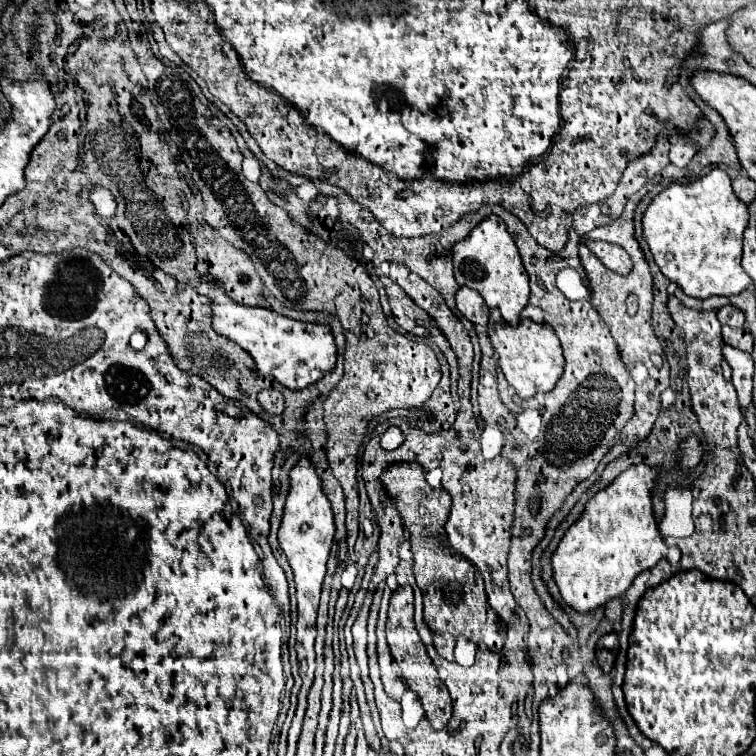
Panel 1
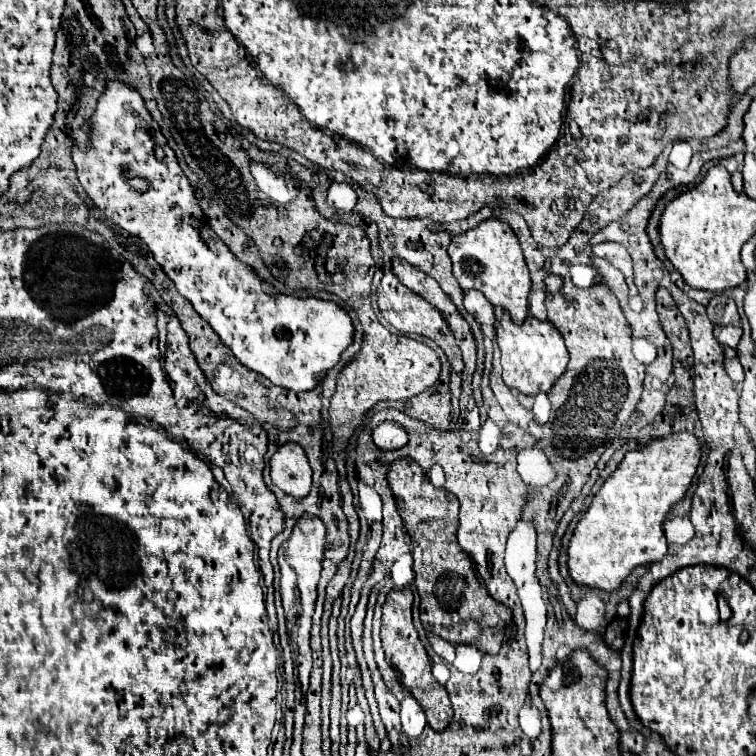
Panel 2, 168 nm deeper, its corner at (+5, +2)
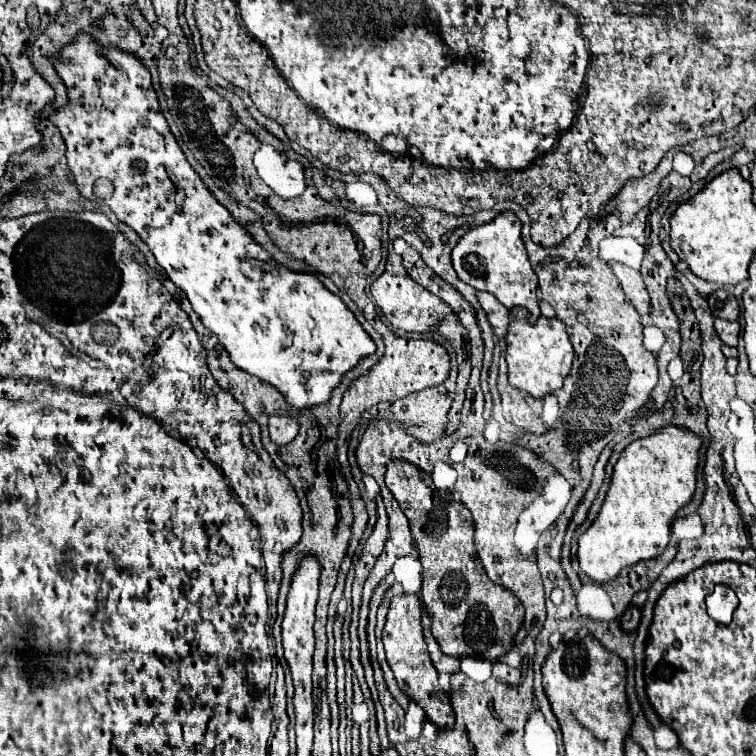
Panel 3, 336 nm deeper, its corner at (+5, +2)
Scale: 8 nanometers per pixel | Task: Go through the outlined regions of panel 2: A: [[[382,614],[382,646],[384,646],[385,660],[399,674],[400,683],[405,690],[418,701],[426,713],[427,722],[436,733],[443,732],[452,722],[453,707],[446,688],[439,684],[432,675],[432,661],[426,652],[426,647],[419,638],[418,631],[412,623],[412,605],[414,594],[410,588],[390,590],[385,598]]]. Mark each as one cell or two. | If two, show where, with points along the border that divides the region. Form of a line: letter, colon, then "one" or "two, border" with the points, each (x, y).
A: one

